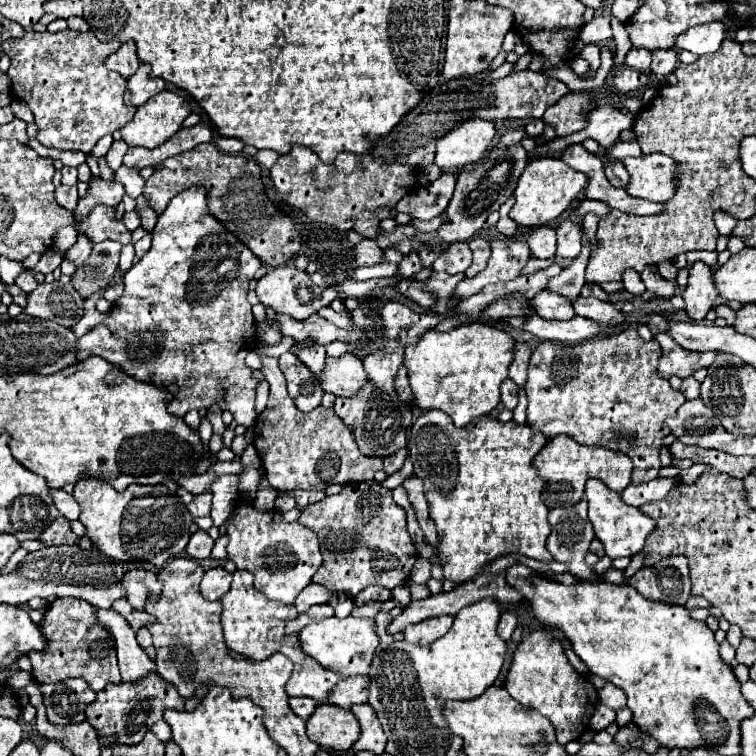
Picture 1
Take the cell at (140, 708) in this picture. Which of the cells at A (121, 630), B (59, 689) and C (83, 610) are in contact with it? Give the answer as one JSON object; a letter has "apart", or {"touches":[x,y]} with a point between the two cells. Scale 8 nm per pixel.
{"A":{"touches":[139,680]},"B":{"touches":[89,704]},"C":{"touches":[107,684]}}

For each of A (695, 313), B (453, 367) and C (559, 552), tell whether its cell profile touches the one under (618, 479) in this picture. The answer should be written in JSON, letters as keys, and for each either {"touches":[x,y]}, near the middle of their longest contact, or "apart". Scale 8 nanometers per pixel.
{"A":"apart","B":"apart","C":{"touches":[569,506]}}

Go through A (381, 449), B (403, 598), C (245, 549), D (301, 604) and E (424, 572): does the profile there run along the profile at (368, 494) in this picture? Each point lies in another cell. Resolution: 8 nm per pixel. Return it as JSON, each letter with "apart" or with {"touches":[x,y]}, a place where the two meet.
{"A":"apart","B":{"touches":[398,585]},"C":{"touches":[319,546]},"D":{"touches":[322,586]},"E":{"touches":[412,569]}}

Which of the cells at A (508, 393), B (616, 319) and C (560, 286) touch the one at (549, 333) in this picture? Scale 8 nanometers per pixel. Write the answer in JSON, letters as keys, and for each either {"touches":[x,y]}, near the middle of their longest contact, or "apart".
{"A":"apart","B":{"touches":[595,321]},"C":"apart"}

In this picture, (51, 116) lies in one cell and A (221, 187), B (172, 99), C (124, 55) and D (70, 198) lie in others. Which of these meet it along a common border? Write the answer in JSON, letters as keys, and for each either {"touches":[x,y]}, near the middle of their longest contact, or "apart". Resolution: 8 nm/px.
{"A":"apart","B":{"touches":[131,118]},"C":{"touches":[114,70]},"D":"apart"}

